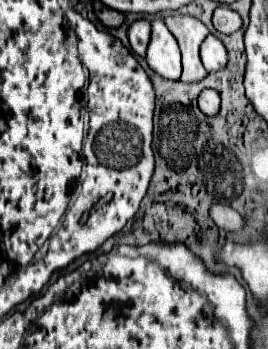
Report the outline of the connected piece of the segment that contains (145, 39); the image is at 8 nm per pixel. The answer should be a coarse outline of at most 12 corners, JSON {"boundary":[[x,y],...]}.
{"boundary":[[136,20],[128,30],[130,46],[146,56],[150,22]]}

